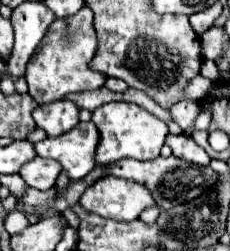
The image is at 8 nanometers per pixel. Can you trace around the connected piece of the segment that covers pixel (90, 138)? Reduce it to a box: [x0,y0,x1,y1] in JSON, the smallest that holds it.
[34,123,98,181]

